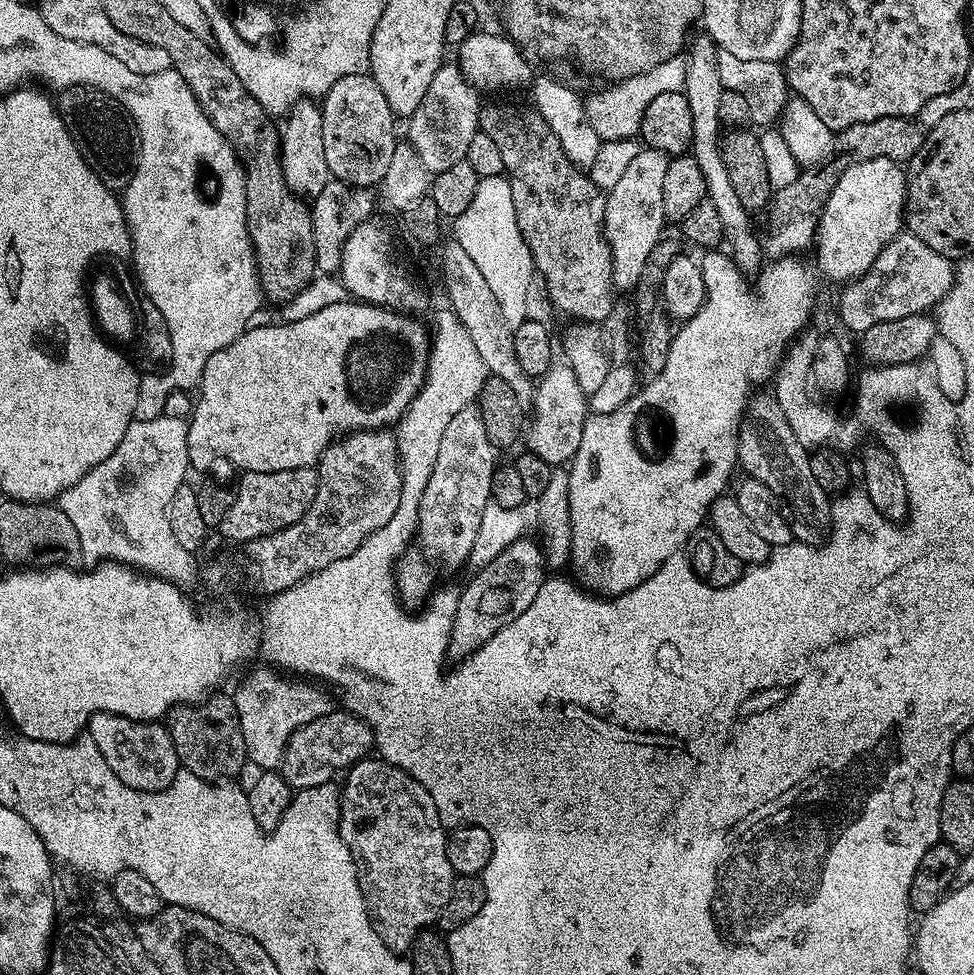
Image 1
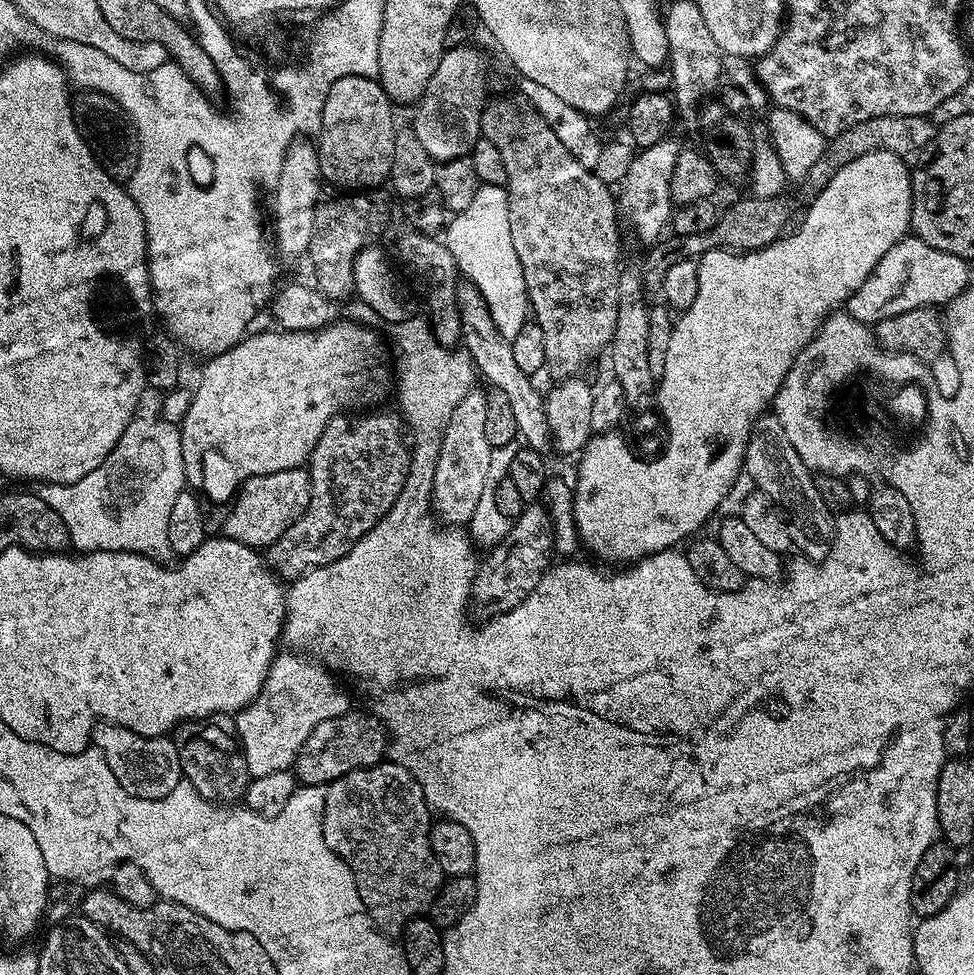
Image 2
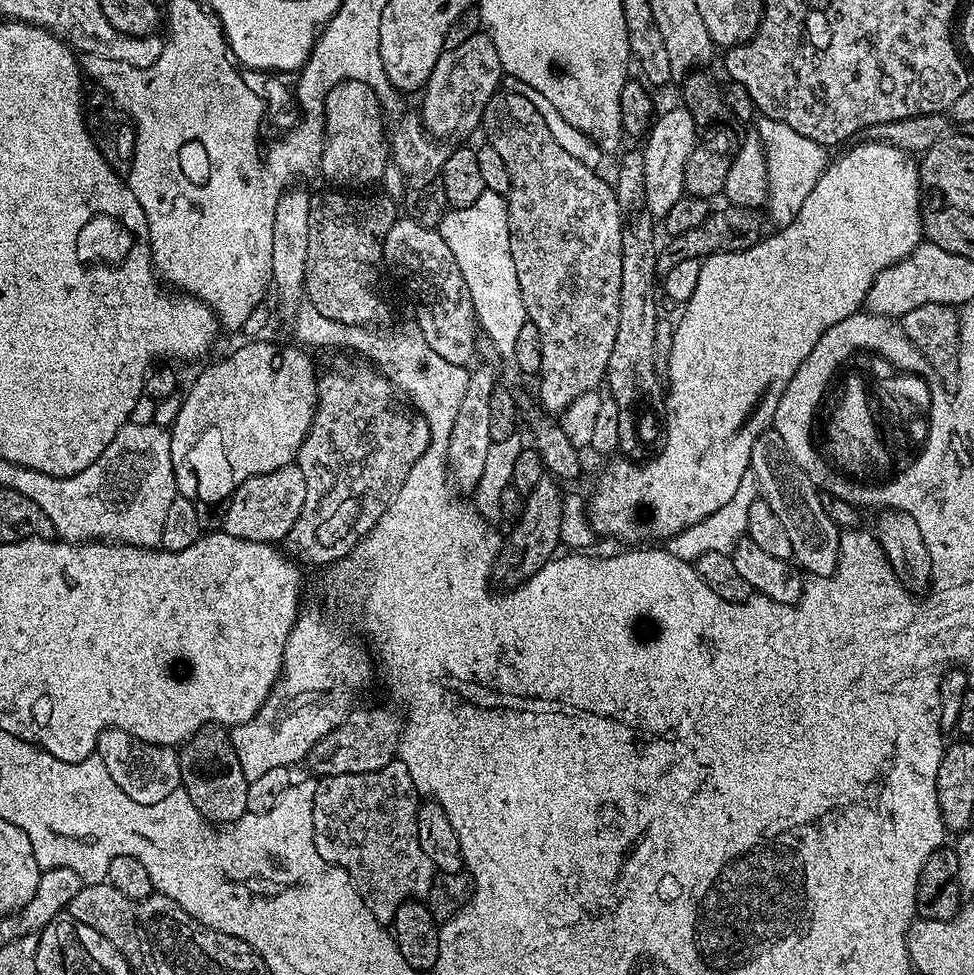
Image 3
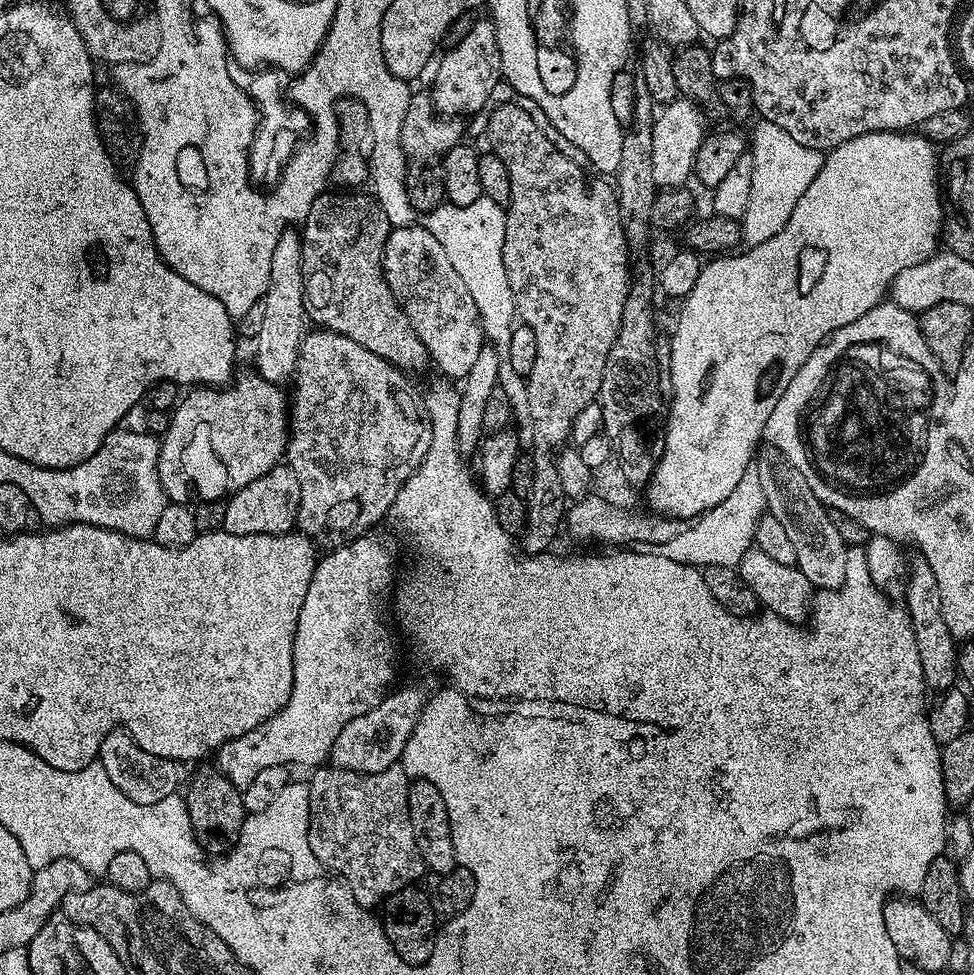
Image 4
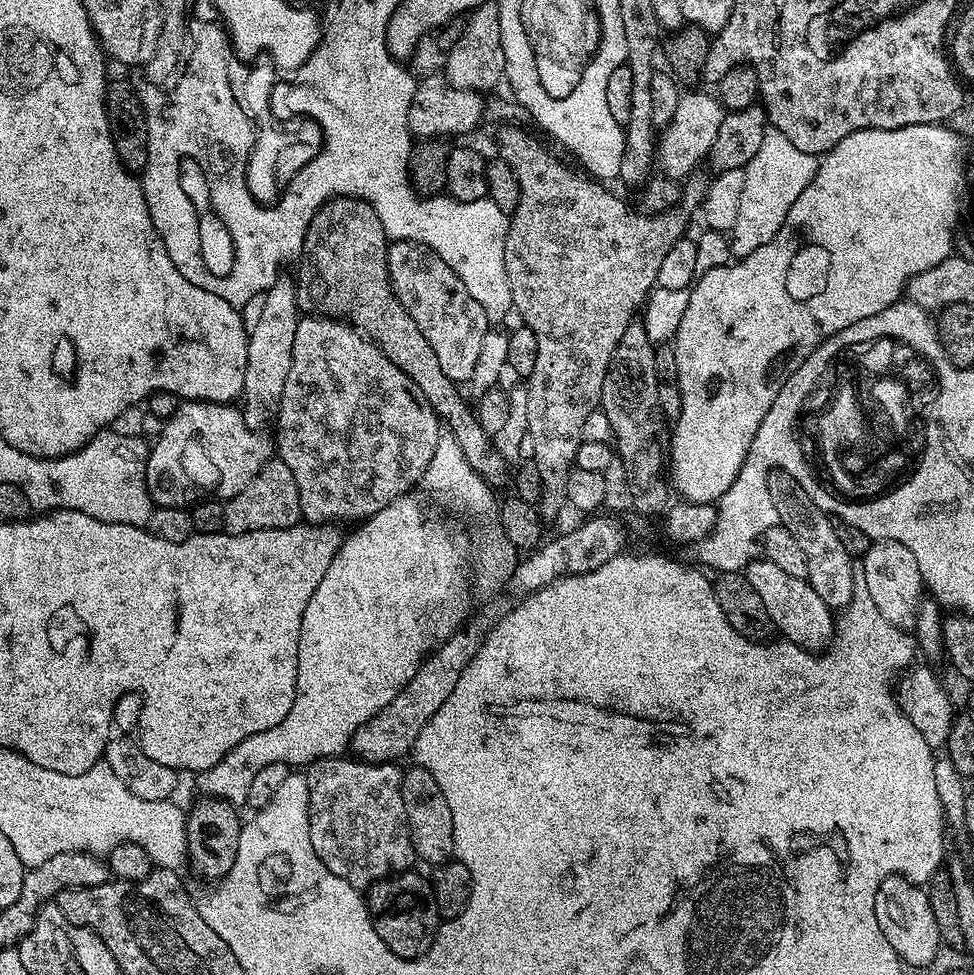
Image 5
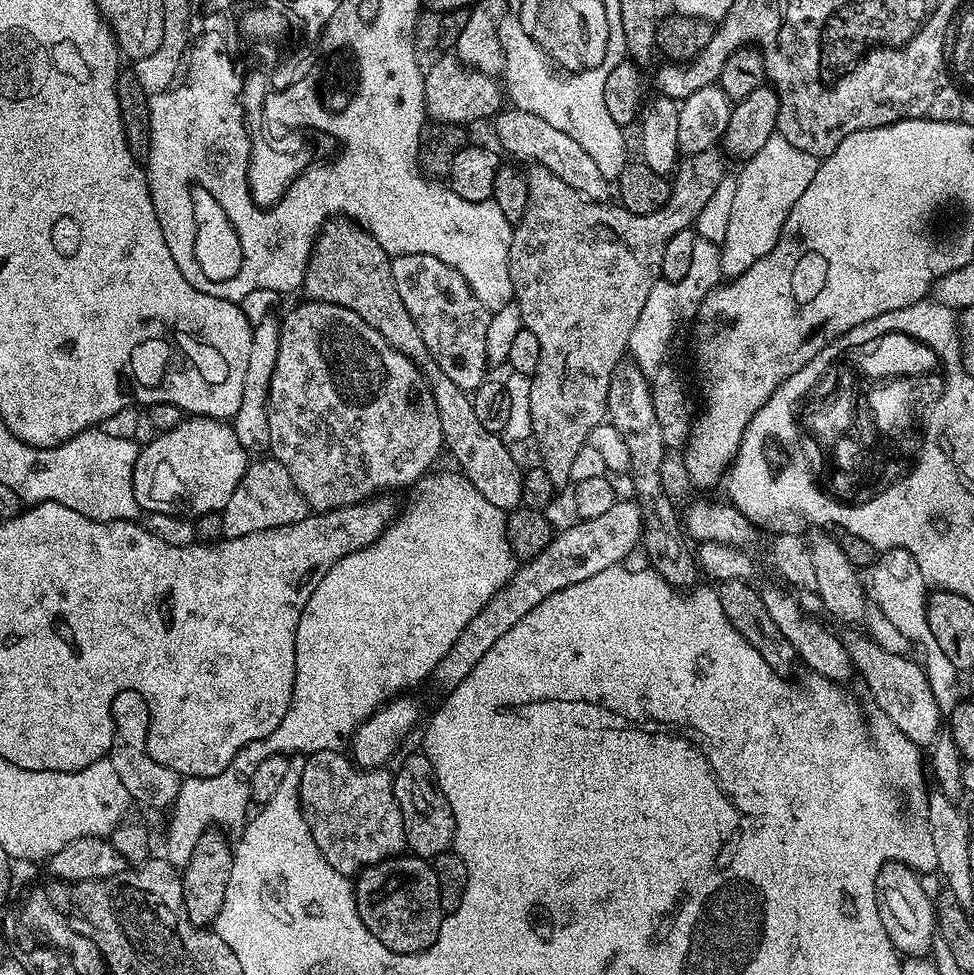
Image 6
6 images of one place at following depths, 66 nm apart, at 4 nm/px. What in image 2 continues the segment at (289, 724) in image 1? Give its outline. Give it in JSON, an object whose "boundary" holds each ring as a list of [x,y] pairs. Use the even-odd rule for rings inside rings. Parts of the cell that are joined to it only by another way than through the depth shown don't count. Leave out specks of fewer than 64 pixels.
{"boundary":[[[287,651],[274,657],[259,694],[234,716],[246,766],[256,776],[289,771],[314,726],[324,720],[338,718],[350,708],[347,694],[335,680],[337,677],[323,663],[299,651]]]}

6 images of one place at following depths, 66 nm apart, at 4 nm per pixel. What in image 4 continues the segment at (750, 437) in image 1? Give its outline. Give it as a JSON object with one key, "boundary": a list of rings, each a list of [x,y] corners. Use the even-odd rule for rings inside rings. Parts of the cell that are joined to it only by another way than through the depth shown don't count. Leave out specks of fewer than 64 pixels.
{"boundary":[[[767,446],[761,447],[754,457],[754,475],[762,486],[767,511],[778,518],[778,522],[782,522],[790,543],[794,545],[795,567],[800,568],[806,578],[810,578],[813,589],[841,588],[850,570],[850,548],[845,544],[842,534],[838,534],[838,523],[832,520],[833,513],[822,502],[818,502],[818,498],[814,498],[810,482],[793,470],[779,450]]]}

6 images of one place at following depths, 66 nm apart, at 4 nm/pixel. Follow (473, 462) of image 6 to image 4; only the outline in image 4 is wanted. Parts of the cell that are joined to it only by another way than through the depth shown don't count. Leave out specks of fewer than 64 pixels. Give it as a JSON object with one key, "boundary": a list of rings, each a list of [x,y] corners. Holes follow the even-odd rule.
{"boundary":[[[325,190],[320,193],[318,198],[314,198],[314,202],[310,206],[308,216],[302,222],[302,235],[300,237],[300,245],[302,246],[302,282],[304,283],[304,310],[309,321],[312,320],[313,325],[319,326],[321,329],[329,332],[337,332],[346,338],[354,338],[354,342],[358,342],[362,346],[366,346],[366,350],[370,350],[374,354],[378,354],[378,358],[382,358],[386,362],[390,362],[394,367],[400,369],[405,374],[413,374],[412,372],[420,372],[424,367],[429,367],[428,351],[426,346],[422,346],[422,338],[418,338],[418,334],[414,334],[414,326],[410,322],[410,318],[406,318],[406,314],[402,310],[402,306],[394,298],[394,294],[390,290],[390,286],[384,277],[384,247],[386,246],[386,238],[392,233],[392,223],[386,218],[386,214],[382,210],[382,206],[371,195],[359,196],[356,190],[336,190],[331,192]]]}

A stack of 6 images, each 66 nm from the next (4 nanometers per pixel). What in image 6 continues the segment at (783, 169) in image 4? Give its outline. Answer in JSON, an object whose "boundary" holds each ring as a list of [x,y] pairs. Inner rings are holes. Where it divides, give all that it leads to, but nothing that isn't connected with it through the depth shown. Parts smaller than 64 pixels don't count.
{"boundary":[[[779,134],[767,140],[758,154],[743,161],[741,168],[744,169],[738,173],[725,238],[720,244],[721,270],[725,277],[741,276],[749,266],[758,262],[758,258],[774,250],[794,202],[798,202],[806,186],[810,186],[819,165],[817,157],[806,154],[806,150],[798,150],[798,146],[790,146],[790,142]]]}

